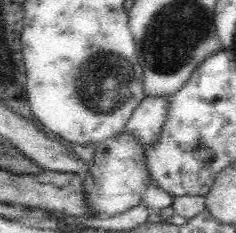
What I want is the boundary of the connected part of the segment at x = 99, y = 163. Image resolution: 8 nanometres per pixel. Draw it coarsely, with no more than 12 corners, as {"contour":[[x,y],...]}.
{"contour":[[125,130],[95,144],[83,181],[90,214],[142,203],[151,175]]}

